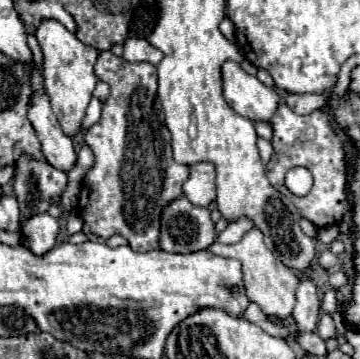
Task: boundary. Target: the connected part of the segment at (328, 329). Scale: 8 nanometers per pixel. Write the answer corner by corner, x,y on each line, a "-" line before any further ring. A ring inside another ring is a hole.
321,313
321,317
319,317
319,325
317,325
317,333
323,335
323,339
329,339
329,337
337,335
333,317
331,317
329,313

